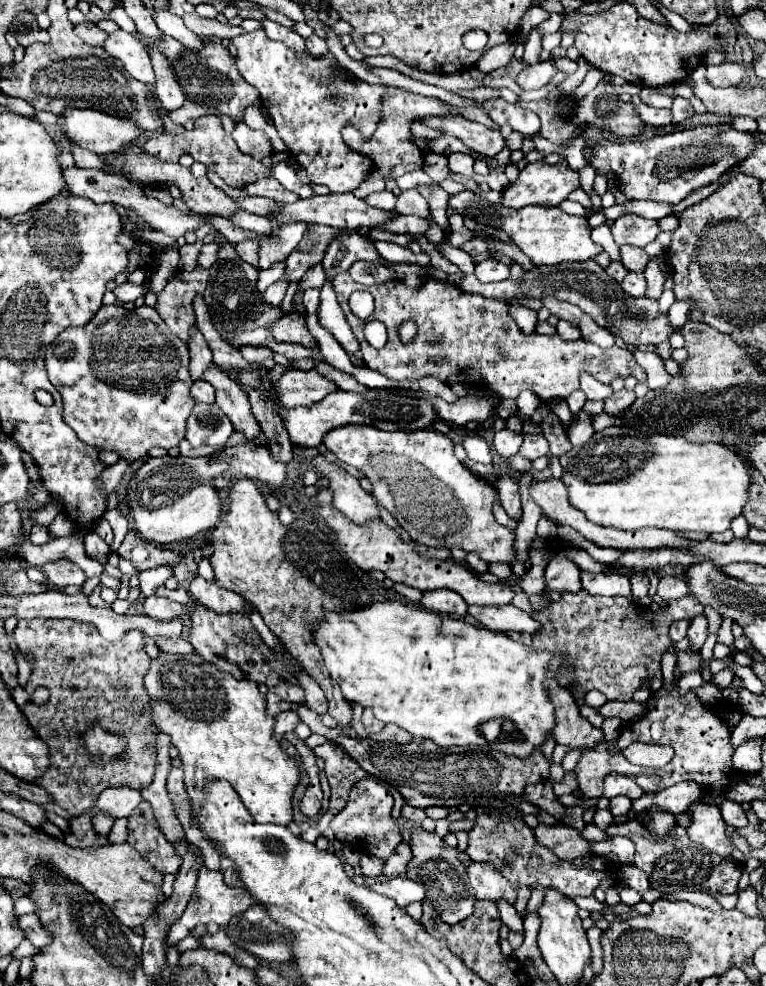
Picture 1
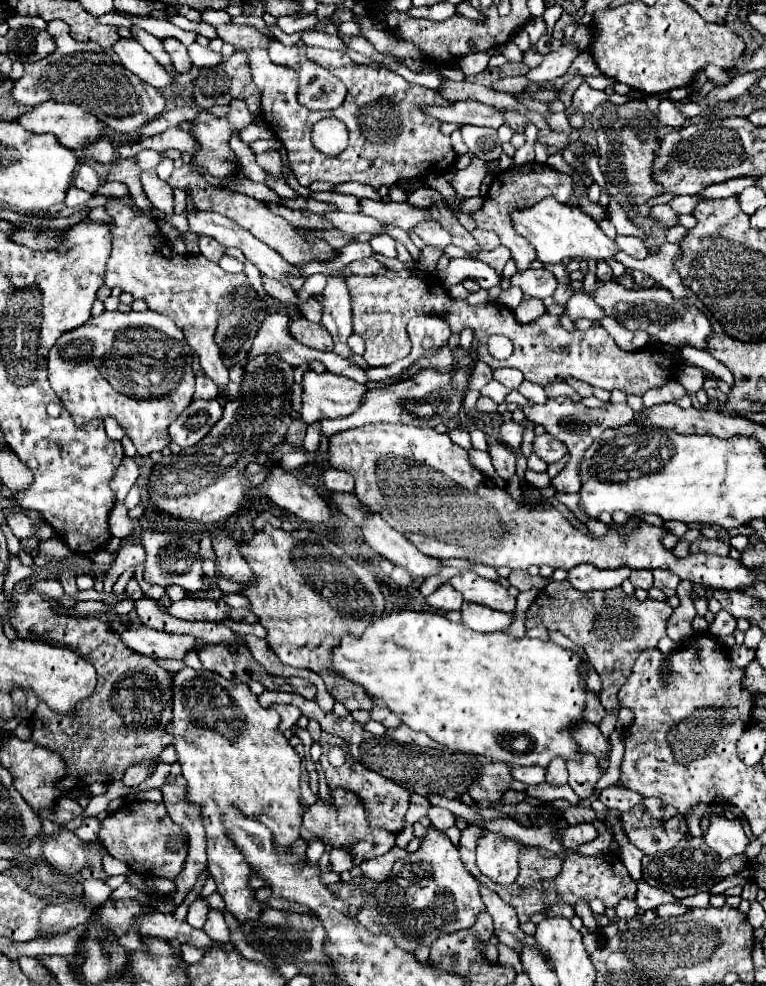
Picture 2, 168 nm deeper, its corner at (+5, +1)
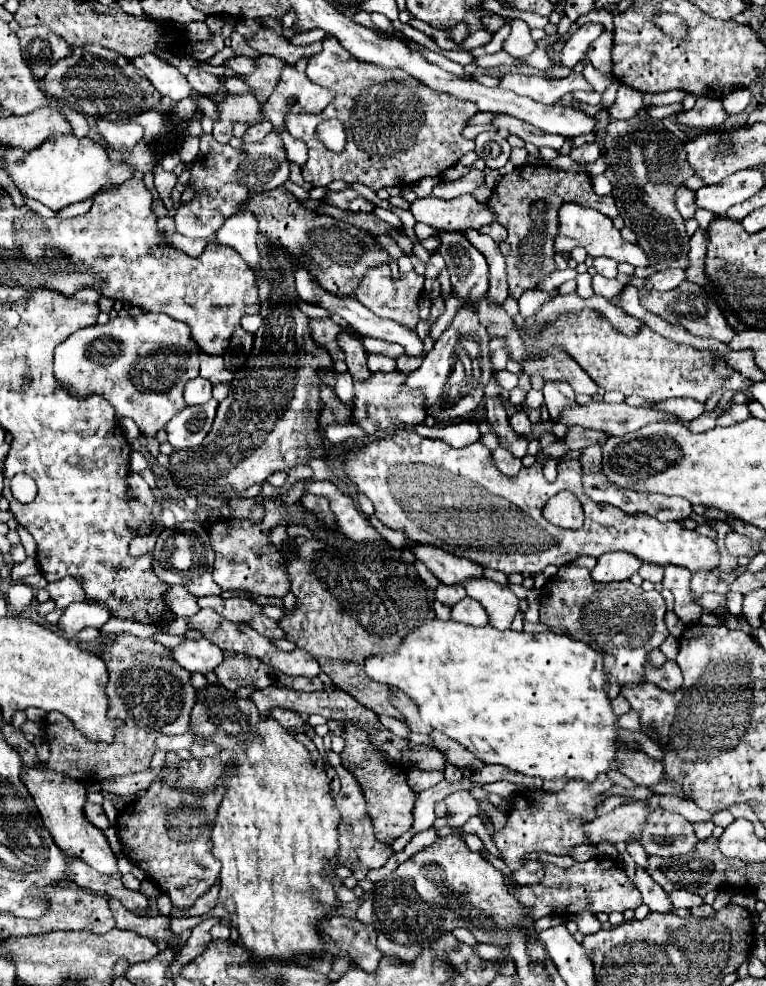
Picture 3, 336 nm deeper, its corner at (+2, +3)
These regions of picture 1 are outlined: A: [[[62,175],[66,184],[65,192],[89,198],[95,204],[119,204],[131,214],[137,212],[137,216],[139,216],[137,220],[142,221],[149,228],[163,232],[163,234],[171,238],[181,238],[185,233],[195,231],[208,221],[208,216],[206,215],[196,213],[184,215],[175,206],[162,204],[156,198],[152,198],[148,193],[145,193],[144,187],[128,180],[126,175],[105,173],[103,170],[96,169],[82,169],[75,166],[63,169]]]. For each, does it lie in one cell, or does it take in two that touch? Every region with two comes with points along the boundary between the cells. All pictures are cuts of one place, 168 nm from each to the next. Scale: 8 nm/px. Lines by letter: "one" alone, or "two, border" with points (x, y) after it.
A: one

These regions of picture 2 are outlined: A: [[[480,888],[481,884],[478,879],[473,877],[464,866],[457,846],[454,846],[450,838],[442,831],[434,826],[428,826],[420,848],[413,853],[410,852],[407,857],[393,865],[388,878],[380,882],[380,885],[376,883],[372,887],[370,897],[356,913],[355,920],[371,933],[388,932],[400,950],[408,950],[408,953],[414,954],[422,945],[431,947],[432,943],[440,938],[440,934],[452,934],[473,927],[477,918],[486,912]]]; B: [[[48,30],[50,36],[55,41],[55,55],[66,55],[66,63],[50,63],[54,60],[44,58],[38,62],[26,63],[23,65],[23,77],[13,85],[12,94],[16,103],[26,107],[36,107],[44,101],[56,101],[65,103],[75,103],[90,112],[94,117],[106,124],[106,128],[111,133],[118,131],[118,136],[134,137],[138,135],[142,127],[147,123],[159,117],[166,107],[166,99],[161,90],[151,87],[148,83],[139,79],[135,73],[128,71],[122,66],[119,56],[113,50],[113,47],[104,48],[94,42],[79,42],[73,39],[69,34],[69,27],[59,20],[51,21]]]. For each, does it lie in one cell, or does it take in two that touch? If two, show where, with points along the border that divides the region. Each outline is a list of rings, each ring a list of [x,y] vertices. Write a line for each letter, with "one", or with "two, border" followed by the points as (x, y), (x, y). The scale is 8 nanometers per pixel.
A: one
B: one

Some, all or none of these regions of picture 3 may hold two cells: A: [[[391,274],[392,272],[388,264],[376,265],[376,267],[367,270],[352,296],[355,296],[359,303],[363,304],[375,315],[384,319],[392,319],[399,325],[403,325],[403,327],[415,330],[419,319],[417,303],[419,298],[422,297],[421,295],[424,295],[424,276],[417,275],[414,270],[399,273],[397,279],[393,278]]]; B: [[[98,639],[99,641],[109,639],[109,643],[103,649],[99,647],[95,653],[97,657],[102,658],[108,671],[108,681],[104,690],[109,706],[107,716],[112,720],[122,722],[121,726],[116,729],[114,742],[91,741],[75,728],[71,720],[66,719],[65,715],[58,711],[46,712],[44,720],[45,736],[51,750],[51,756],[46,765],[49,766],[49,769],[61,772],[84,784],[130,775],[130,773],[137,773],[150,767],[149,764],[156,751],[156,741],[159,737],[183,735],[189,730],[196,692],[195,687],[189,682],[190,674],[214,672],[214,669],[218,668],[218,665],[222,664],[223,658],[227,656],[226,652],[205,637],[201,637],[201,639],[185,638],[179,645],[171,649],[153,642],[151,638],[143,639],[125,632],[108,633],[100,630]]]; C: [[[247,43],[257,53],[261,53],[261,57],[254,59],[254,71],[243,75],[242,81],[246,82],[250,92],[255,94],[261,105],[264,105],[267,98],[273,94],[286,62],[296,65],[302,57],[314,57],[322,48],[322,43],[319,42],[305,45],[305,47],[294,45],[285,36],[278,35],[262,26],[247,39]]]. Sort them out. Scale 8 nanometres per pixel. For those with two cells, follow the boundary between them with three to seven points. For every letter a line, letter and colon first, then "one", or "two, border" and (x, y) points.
A: one
B: two, border (170, 649), (171, 656), (190, 673)
C: two, border (261, 55), (271, 54), (285, 62)

